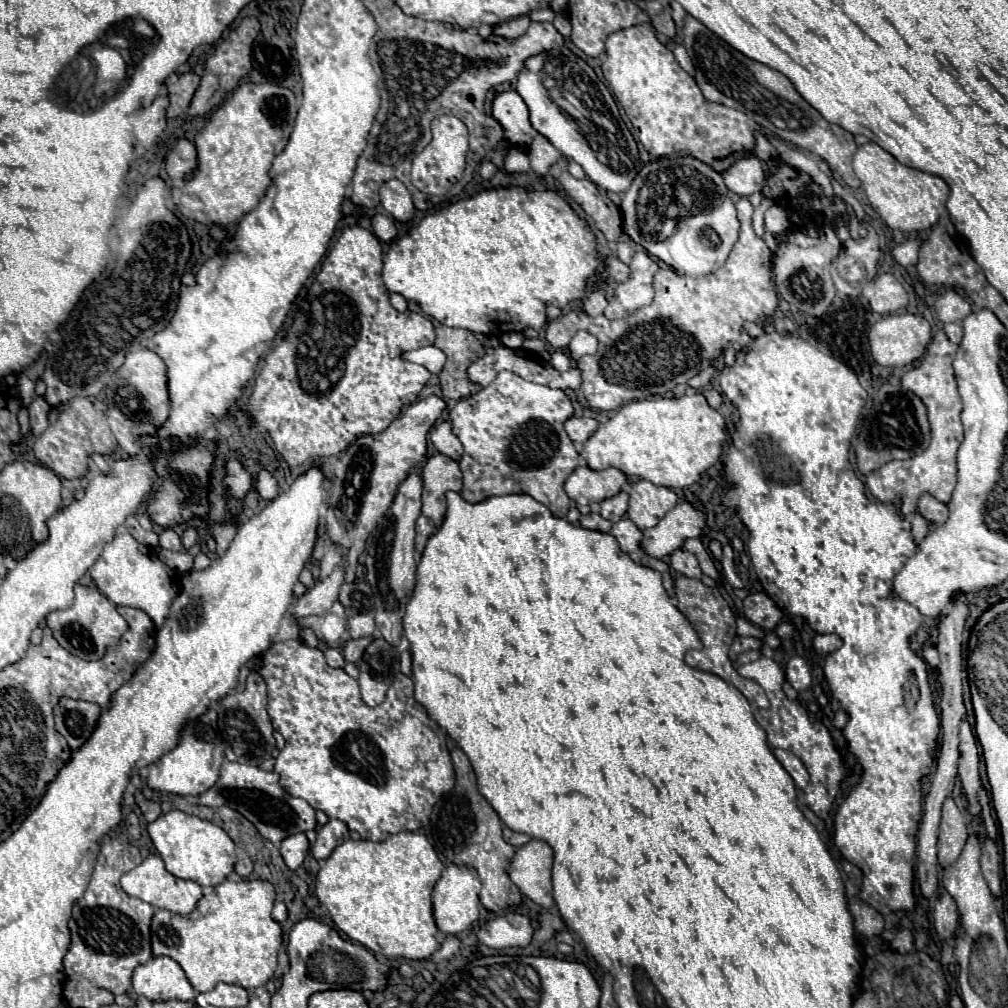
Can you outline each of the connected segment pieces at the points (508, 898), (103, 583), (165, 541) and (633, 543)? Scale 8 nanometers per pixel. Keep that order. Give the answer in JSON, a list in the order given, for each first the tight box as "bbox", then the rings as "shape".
[{"bbox":[430,746,522,912],"shape":[[[456,746],[450,752],[454,770],[456,770],[456,786],[452,792],[448,792],[432,810],[430,822],[432,822],[432,836],[436,850],[454,864],[470,864],[476,868],[482,890],[480,890],[480,902],[490,912],[506,912],[506,910],[518,910],[522,902],[522,894],[518,886],[508,878],[508,868],[514,856],[514,846],[506,846],[502,838],[502,822],[498,814],[492,810],[492,806],[486,802],[486,798],[476,788],[476,776],[472,770],[472,764],[468,756]]]},{"bbox":[90,530,176,628],"shape":[[[118,530],[120,534],[114,536],[112,542],[104,544],[104,550],[100,558],[90,568],[90,576],[94,578],[98,590],[106,594],[108,600],[112,600],[116,606],[130,606],[146,612],[156,628],[162,628],[170,604],[176,598],[168,566],[160,562],[160,558],[154,554],[154,550],[142,546],[136,542],[126,530]]]},{"bbox":[159,530,182,550],"shape":[[[162,530],[159,534],[159,546],[164,550],[182,550],[180,536],[174,530]]]},{"bbox":[610,518,642,554],"shape":[[[622,518],[620,522],[612,524],[610,528],[610,534],[618,540],[620,544],[620,550],[626,552],[626,554],[632,554],[636,550],[640,550],[638,542],[642,540],[642,532],[628,520],[628,518]]]}]

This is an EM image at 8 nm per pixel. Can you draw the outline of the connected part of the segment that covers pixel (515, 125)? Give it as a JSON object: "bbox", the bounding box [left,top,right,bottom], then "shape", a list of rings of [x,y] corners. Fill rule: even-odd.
{"bbox":[492,90,536,148],"shape":[[[514,90],[502,92],[494,98],[492,116],[502,124],[506,140],[510,144],[520,144],[522,148],[526,148],[526,144],[530,144],[536,136],[536,130],[528,120],[528,108],[520,94]]]}

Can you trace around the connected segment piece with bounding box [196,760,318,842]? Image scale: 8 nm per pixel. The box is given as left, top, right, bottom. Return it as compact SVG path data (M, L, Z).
M228 760L222 764L222 774L220 774L218 782L210 790L200 794L196 804L210 806L210 808L230 806L232 810L236 810L244 818L248 818L256 826L256 830L262 834L262 838L266 838L270 842L282 842L284 838L288 838L292 834L314 830L318 826L314 808L306 800L286 794L282 790L282 786L278 784L278 774L264 772L264 770L260 770L256 766L248 766L248 764L228 762Z

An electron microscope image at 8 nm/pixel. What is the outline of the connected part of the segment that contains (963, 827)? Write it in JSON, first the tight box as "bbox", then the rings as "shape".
{"bbox":[938,798,972,858],"shape":[[[946,798],[942,804],[942,818],[940,818],[940,832],[938,832],[938,846],[946,846],[944,858],[956,858],[968,838],[968,826],[972,816],[958,810],[952,798]]]}

